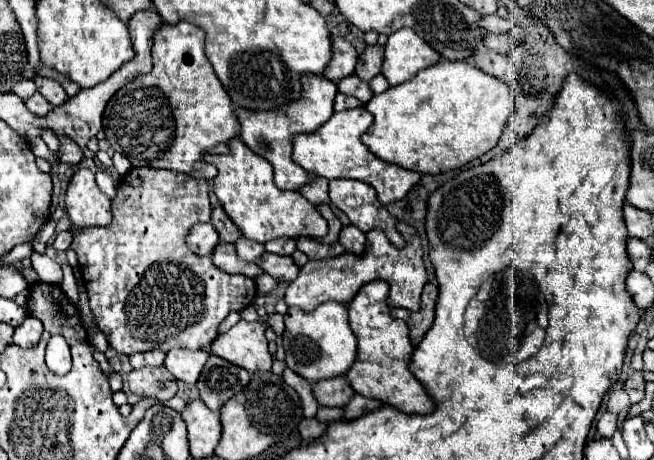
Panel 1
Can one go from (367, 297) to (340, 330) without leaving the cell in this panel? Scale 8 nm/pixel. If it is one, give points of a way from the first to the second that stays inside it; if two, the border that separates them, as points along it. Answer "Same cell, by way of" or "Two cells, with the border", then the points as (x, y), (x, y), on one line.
Two cells, with the border (345, 376), (356, 362), (357, 357), (357, 339), (349, 324), (347, 306)

